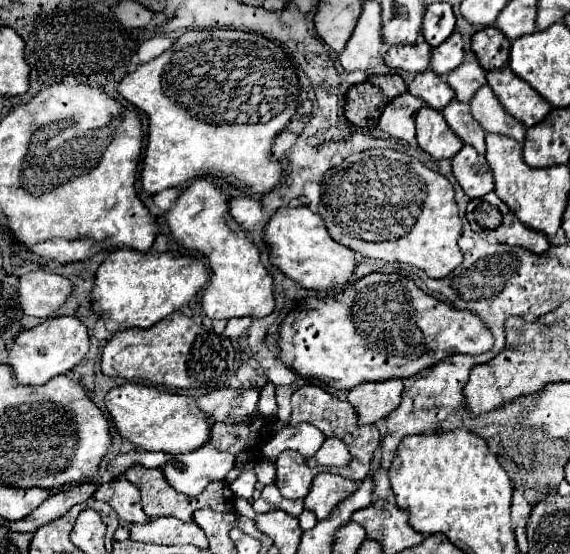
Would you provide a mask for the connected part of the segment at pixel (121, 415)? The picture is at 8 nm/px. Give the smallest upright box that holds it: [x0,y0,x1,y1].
[106,383,214,455]

